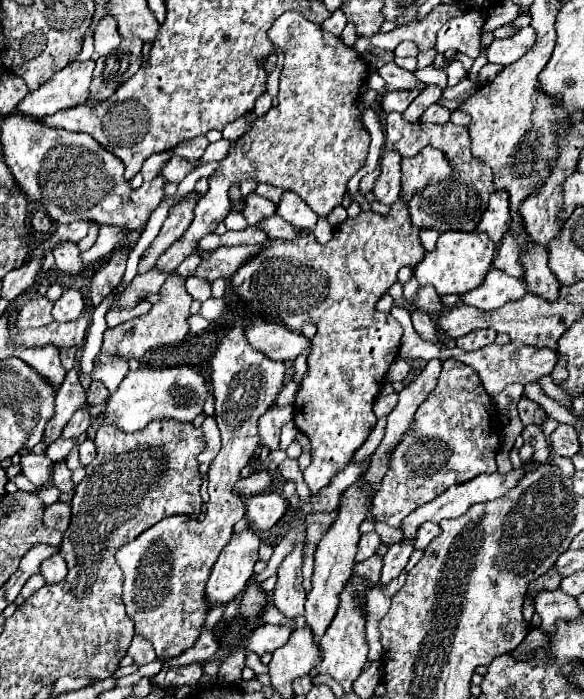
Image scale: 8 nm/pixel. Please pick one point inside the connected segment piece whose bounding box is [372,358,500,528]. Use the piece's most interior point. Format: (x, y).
(452, 439)

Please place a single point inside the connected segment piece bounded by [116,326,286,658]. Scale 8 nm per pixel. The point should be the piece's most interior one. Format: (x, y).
(165, 569)

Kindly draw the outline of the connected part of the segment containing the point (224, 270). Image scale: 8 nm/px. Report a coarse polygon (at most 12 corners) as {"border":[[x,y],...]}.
{"border":[[220,246],[204,256],[194,276],[230,278],[260,246]]}

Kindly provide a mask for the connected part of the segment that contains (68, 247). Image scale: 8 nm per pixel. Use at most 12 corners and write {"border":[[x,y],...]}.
{"border":[[56,244],[56,268],[82,274],[84,264],[76,244]]}

